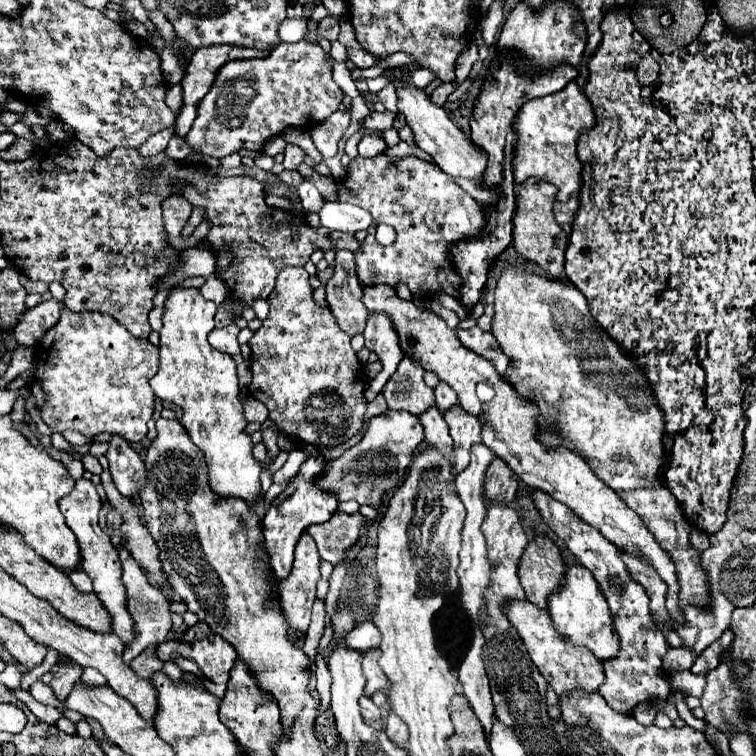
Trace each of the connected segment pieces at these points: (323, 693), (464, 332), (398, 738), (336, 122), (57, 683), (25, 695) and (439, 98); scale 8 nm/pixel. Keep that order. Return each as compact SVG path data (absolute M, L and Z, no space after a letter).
M319 655L319 679L317 680L316 688L320 694L319 714L321 715L330 707L330 685L331 676L328 667L325 664L323 655Z
M473 327L473 329L457 329L457 337L465 347L491 361L499 371L499 375L503 375L503 371L507 369L507 359L491 333L483 331L481 327Z
M389 711L389 717L387 717L387 729L385 733L389 735L389 739L401 747L407 745L407 739L409 739L409 729L407 725L403 725L401 719L397 719L395 711Z
M335 111L329 119L311 129L311 139L323 157L337 155L337 143L347 131L347 127L349 127L349 111L345 111L343 115L341 111Z
M71 663L71 667L59 667L57 669L57 673L51 679L51 689L59 701L67 699L67 695L71 693L71 689L75 685L75 679L81 677L81 671L83 669L77 663Z
M18 689L14 693L17 699L24 702L34 715L48 725L55 725L62 716L62 712L59 709L39 703L30 695L29 691Z
M441 83L441 85L435 87L435 91L431 93L431 99L435 99L435 103L443 105L443 103L447 101L447 95L449 95L451 91L455 91L455 89L457 89L457 83Z

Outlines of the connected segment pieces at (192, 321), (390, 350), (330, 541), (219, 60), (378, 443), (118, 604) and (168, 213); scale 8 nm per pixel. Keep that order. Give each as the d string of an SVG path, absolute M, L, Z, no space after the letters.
M173 289L169 299L165 301L165 313L163 313L163 329L161 329L161 365L159 373L151 379L151 387L155 395L163 401L171 401L179 405L185 413L177 421L185 427L191 441L203 451L205 463L209 467L209 483L211 489L219 497L237 497L253 505L261 495L261 483L259 473L261 465L253 457L253 441L245 431L247 419L243 415L243 405L239 399L239 381L237 381L237 367L231 355L223 355L215 351L207 335L213 331L213 317L215 317L215 303L203 299L199 289Z
M369 313L367 329L363 335L365 335L365 347L373 351L383 365L383 371L373 381L369 381L365 389L365 399L367 403L371 403L381 393L391 375L397 371L397 365L403 359L403 351L399 347L395 329L391 329L391 319L387 319L387 315Z
M335 513L327 523L311 525L307 527L307 533L317 543L319 555L323 561L329 561L331 565L345 563L347 561L347 549L357 545L361 537L361 527L367 531L375 527L381 519L367 519L361 513Z
M231 45L201 47L201 49L193 55L191 63L187 65L185 77L183 77L183 81L181 81L181 85L183 85L183 107L181 107L181 111L179 111L179 115L177 115L177 121L175 121L175 131L177 131L177 135L185 137L185 135L189 133L189 129L191 129L191 125L193 125L193 119L195 119L195 115L197 115L197 105L199 105L199 101L207 95L207 91L211 89L211 85L213 85L213 81L215 81L215 77L217 77L217 71L219 71L227 61L231 61L231 59L267 57L269 53L271 53L271 49L257 51L257 49L251 49L251 47L231 47Z
M389 411L385 415L373 417L361 443L353 445L339 459L331 461L323 477L319 477L319 485L327 491L333 491L339 501L355 499L361 505L367 503L375 507L403 483L413 453L419 449L423 439L423 425L411 413Z
M79 479L75 485L75 491L71 491L71 495L63 497L59 501L61 513L67 519L69 529L77 535L79 545L81 545L81 569L89 575L89 579L93 581L95 593L99 597L99 601L103 603L103 607L111 613L111 627L113 633L125 643L131 645L131 641L137 637L135 631L135 623L131 619L131 615L127 613L127 589L123 587L121 581L121 561L119 561L119 551L117 547L111 543L111 537L107 533L103 533L103 529L97 523L97 513L101 509L101 499L99 493L95 489L95 485L89 479Z
M171 195L163 201L163 221L165 229L169 233L169 243L177 249L187 249L187 241L181 239L181 229L185 227L189 215L191 215L191 203L187 203L181 195Z

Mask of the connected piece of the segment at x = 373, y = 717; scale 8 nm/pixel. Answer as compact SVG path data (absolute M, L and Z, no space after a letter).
M363 695L361 699L359 699L359 705L361 705L361 715L363 715L363 719L367 721L367 723L379 723L381 721L381 711L379 711L379 707L367 697L367 695Z

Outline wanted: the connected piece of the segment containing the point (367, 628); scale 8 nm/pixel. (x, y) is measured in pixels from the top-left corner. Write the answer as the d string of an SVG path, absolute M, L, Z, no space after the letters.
M363 621L361 625L357 625L345 637L345 647L347 649L353 649L353 651L375 649L375 647L379 647L379 643L381 643L379 629L373 623L369 623L369 621Z

